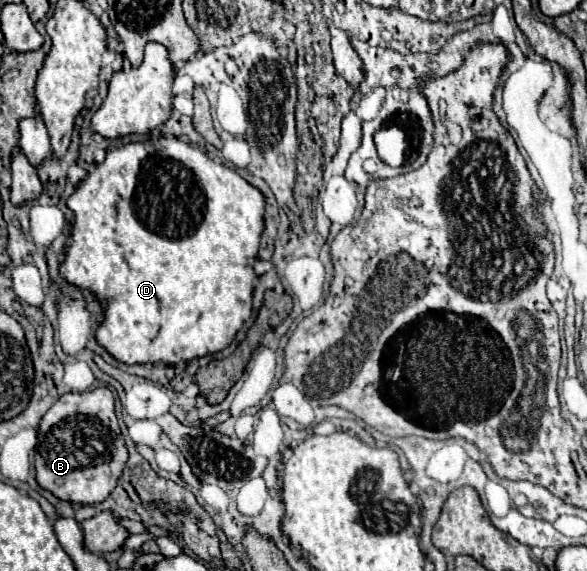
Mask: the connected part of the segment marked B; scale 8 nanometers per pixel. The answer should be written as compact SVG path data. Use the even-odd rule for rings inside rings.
M106 386L60 396L40 420L34 456L36 480L62 500L72 504L96 504L106 500L118 484L126 460L128 450L114 414L114 398Z

